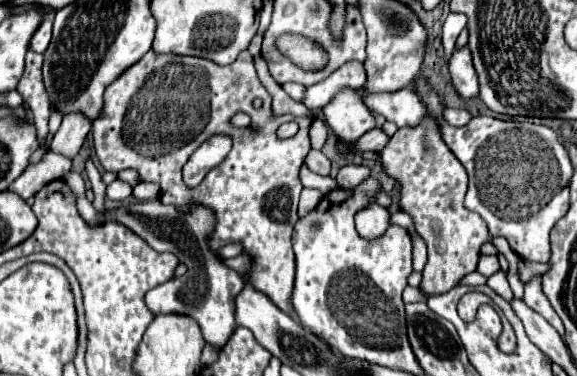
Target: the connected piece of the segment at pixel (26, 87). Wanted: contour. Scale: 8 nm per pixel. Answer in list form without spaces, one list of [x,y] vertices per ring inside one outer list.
[[[28,50],[26,54],[26,70],[16,88],[24,102],[30,106],[34,114],[34,124],[38,130],[38,144],[46,146],[48,138],[48,94],[42,82],[42,54]]]

